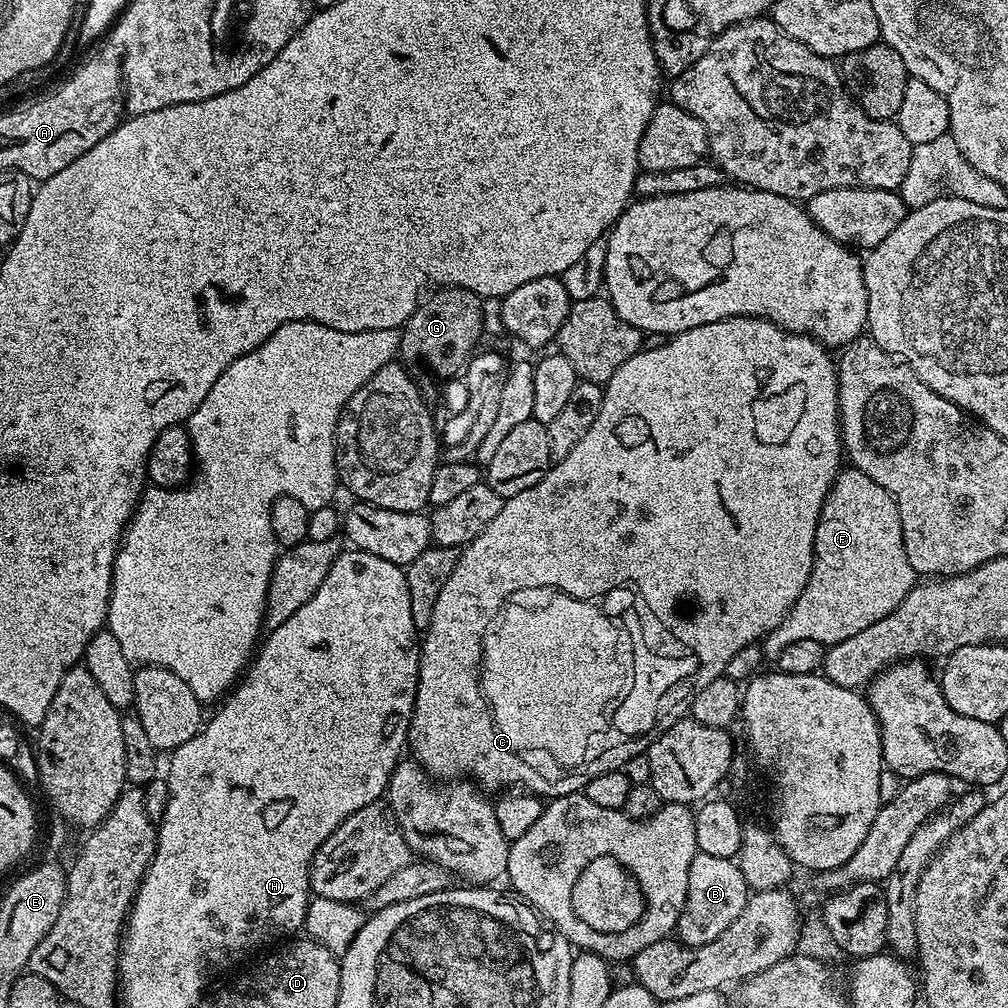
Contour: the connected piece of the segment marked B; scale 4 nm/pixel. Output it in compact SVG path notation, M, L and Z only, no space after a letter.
M697 852L694 862L690 862L688 893L682 914L676 923L675 935L680 943L689 949L706 946L706 942L714 942L714 938L718 938L718 934L722 934L722 930L726 930L726 926L730 926L730 922L734 922L734 918L738 918L738 914L742 914L749 895L748 883L735 859L714 858L714 854Z

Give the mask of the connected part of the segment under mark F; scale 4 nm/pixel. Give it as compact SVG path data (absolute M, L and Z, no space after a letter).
M851 466L841 467L840 475L836 477L836 483L833 484L831 492L828 493L828 501L824 503L824 509L818 518L818 526L814 534L814 554L816 557L812 563L812 573L807 586L802 590L802 594L798 594L794 606L790 606L786 618L782 618L780 625L768 633L762 641L765 657L775 658L783 648L790 646L790 642L803 642L805 638L810 638L810 642L818 642L825 646L846 642L846 638L851 638L853 634L866 630L866 626L874 626L874 622L878 622L878 618L886 618L886 614L890 614L898 607L902 598L906 598L906 594L910 594L910 590L918 583L918 574L914 570L914 566L910 566L910 558L906 558L904 539L902 538L902 522L898 514L896 499L882 486L878 486L878 482L874 482L874 478L866 478L866 474L862 474L862 470Z

